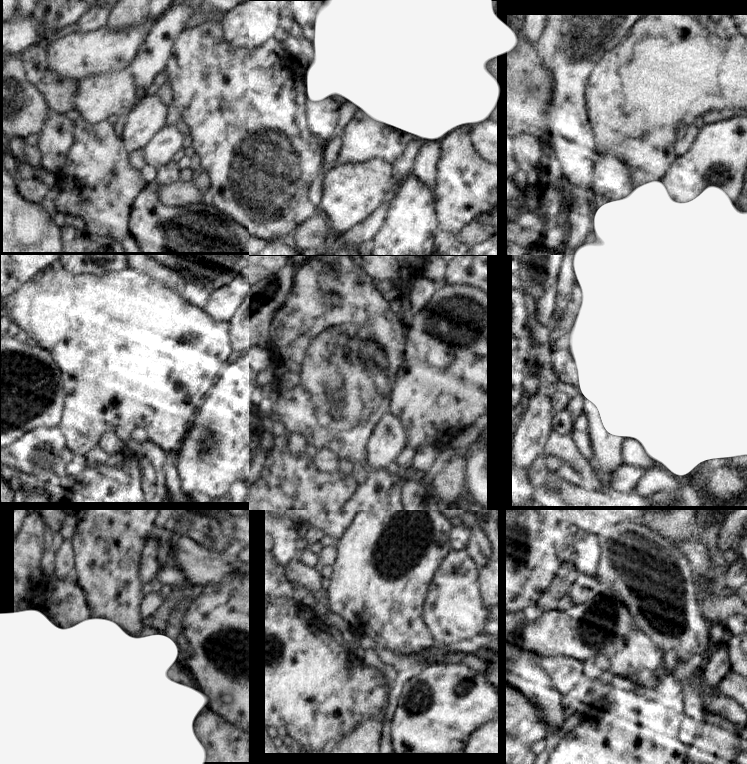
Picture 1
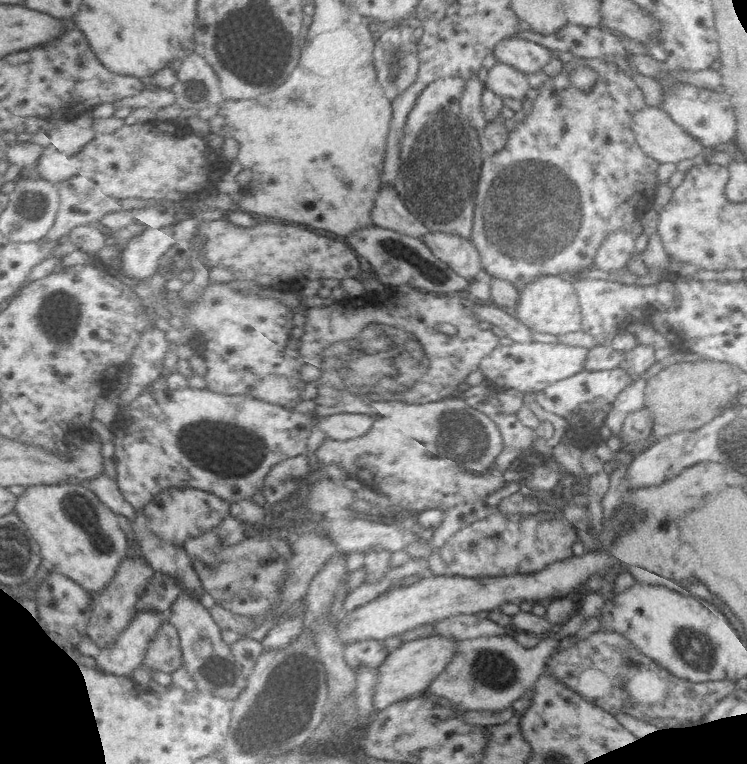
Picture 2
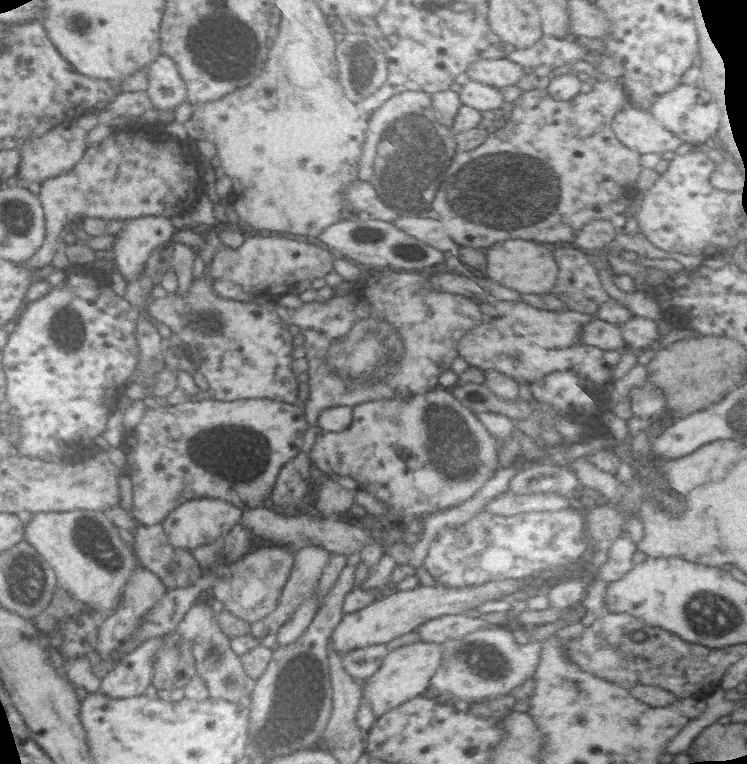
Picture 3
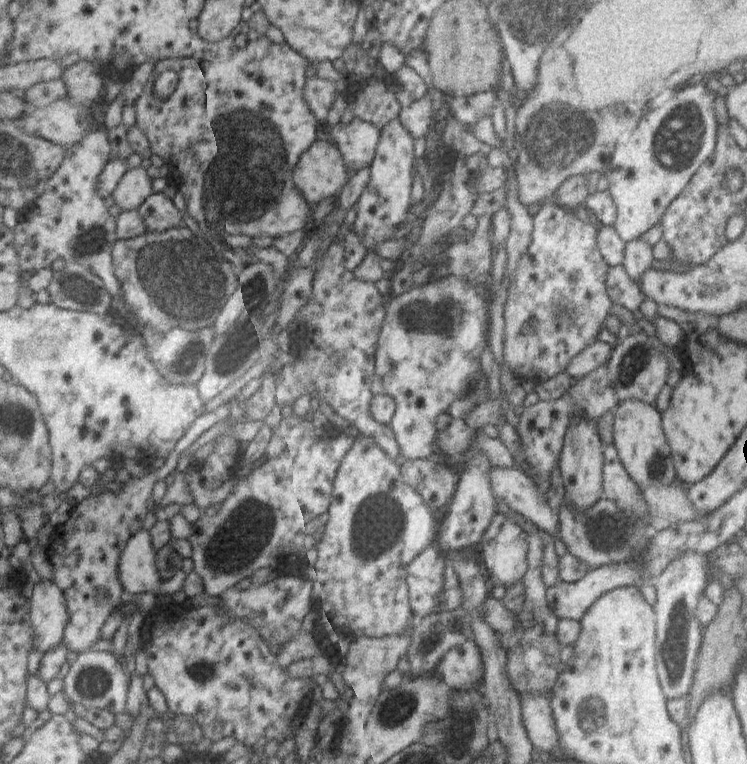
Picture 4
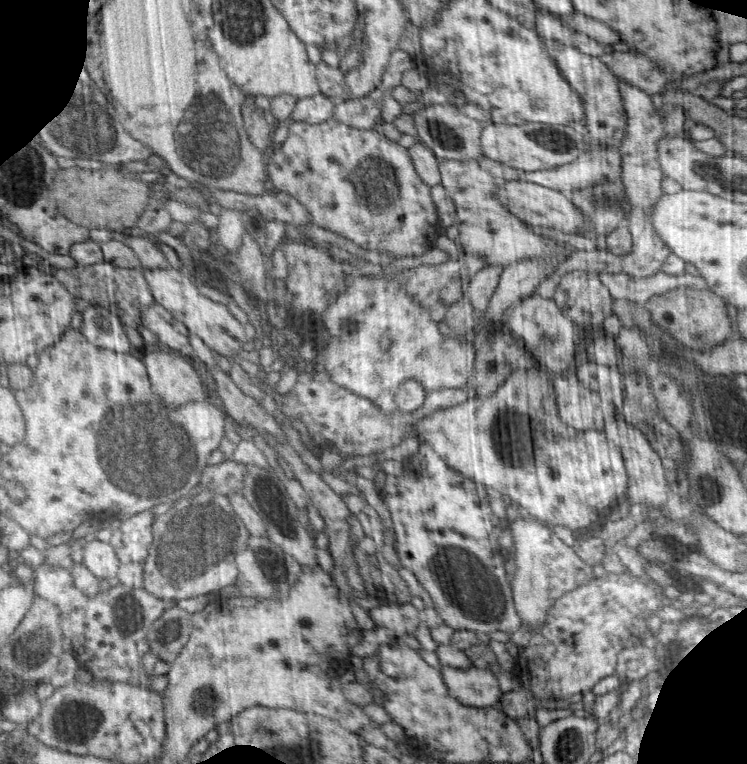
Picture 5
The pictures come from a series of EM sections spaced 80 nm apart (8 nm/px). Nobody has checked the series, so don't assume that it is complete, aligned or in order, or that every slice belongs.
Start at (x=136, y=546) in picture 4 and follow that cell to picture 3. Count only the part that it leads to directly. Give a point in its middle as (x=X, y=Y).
(x=131, y=248)

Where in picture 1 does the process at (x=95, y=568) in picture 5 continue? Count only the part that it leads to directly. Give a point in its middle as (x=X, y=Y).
(x=170, y=140)

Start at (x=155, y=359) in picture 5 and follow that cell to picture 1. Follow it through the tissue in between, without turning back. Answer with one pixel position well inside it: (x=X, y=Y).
(x=351, y=193)

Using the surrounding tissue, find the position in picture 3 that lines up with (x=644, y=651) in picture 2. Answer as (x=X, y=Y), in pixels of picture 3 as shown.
(x=661, y=625)

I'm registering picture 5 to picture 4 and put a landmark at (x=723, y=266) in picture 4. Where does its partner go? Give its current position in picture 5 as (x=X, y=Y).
(x=367, y=2)

